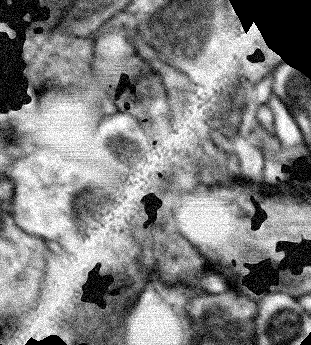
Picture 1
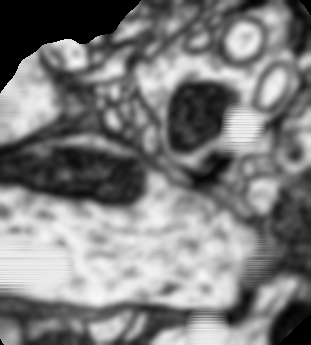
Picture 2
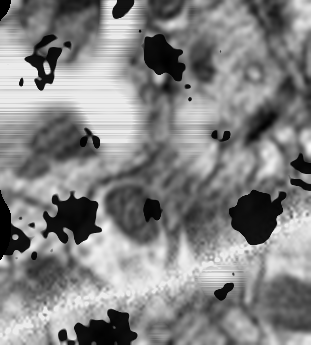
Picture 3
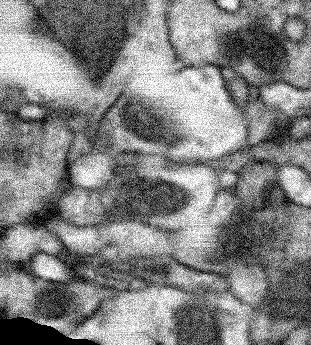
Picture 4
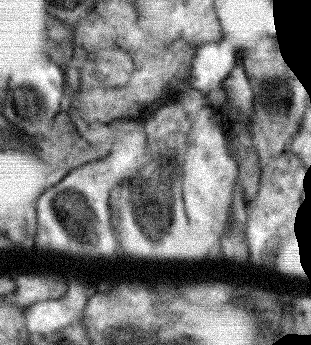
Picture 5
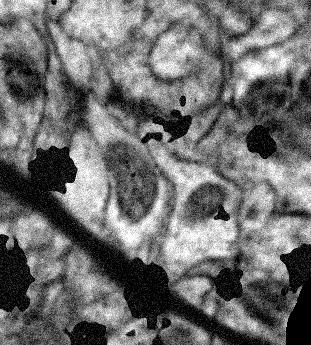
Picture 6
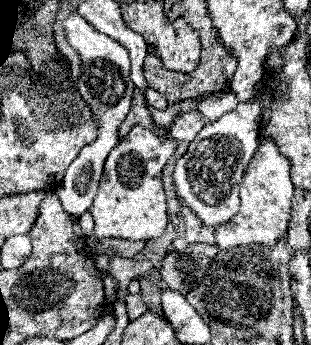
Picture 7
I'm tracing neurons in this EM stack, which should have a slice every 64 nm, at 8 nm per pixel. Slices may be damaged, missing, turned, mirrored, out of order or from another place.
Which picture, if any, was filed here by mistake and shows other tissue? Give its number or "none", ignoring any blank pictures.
2

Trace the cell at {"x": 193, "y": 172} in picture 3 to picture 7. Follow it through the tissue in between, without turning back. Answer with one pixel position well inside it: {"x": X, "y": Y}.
{"x": 129, "y": 206}

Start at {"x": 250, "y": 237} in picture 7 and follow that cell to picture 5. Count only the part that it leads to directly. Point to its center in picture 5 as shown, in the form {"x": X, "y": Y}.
{"x": 207, "y": 174}

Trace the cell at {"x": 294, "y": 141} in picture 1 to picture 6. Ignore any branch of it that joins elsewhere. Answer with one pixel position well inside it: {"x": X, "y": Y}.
{"x": 28, "y": 0}

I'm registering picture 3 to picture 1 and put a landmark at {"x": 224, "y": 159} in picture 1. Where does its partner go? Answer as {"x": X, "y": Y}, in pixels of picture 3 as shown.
{"x": 249, "y": 166}

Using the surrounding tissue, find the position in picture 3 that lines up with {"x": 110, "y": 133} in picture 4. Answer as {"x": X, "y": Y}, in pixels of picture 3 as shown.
{"x": 156, "y": 180}

